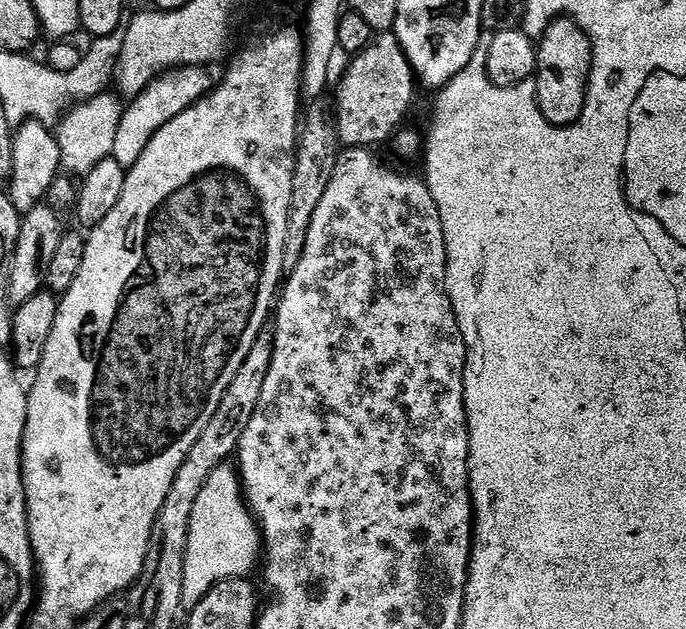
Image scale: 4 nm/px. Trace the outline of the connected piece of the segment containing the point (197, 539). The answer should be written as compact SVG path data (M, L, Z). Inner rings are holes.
M231 463L222 465L202 486L202 494L198 494L198 503L194 506L194 514L190 514L190 534L186 546L186 574L182 582L182 602L184 608L191 610L202 602L202 598L215 584L223 580L239 580L249 575L252 567L257 567L262 556L262 533L256 523L255 516L248 511L248 505L242 495L242 485L237 469Z

